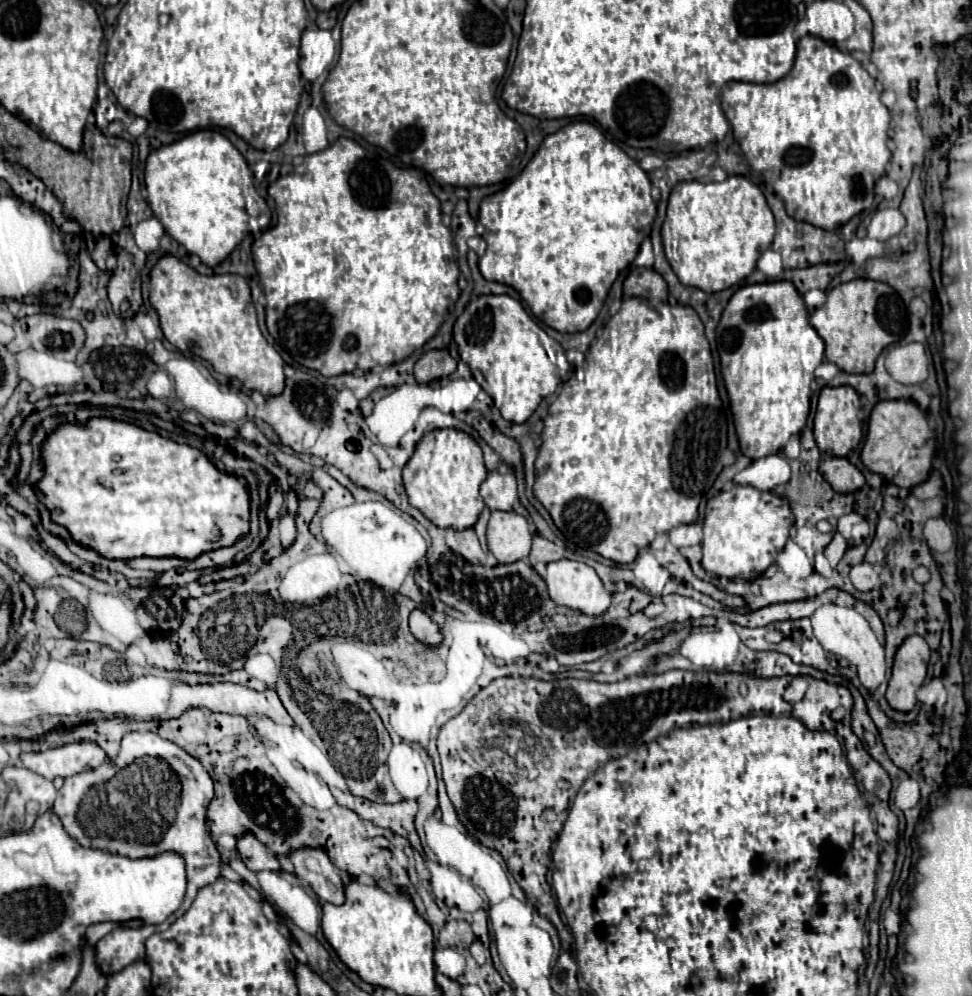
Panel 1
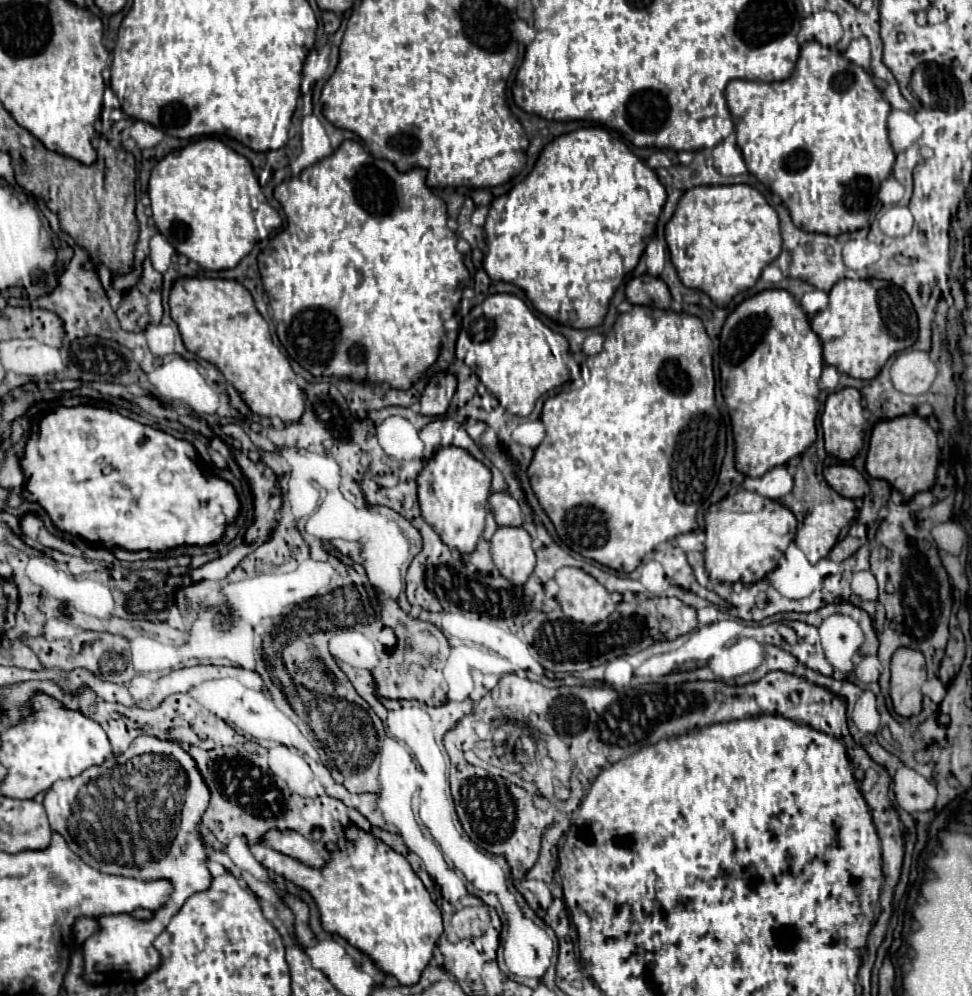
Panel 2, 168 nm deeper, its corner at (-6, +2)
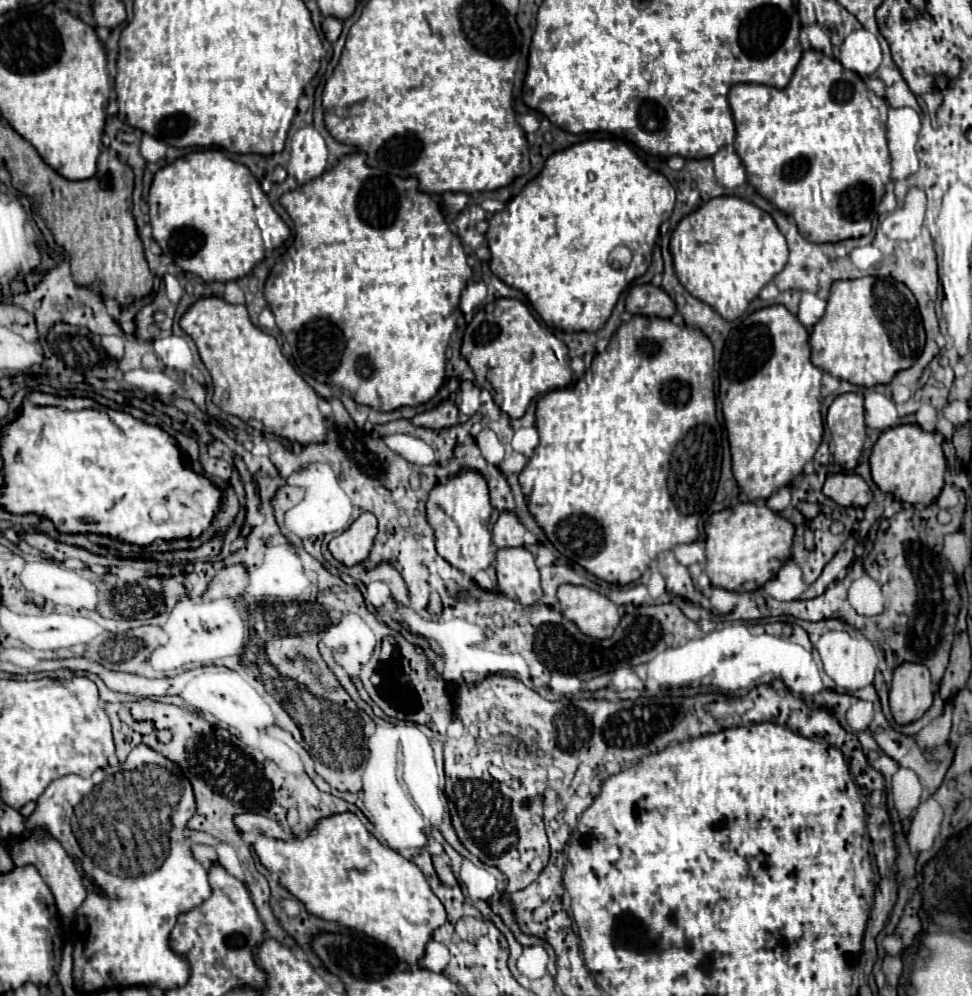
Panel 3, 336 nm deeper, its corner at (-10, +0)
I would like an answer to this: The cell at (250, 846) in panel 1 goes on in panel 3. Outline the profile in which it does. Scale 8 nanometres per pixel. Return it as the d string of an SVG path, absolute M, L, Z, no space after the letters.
M354 813L322 817L304 837L290 841L256 835L254 851L312 915L364 931L390 945L408 965L418 963L434 929L446 921L444 905L432 893L424 873L394 849L382 847Z

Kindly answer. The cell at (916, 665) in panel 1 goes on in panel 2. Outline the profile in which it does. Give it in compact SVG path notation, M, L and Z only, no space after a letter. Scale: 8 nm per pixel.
M900 647L892 655L890 697L898 715L918 715L922 709L922 683L926 681L926 659L922 651Z

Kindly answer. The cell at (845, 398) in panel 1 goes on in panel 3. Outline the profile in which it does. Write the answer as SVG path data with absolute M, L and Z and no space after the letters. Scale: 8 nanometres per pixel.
M858 393L838 395L828 407L826 423L832 433L830 453L834 461L852 471L858 465L862 445L866 439L866 423L864 423L864 397Z

